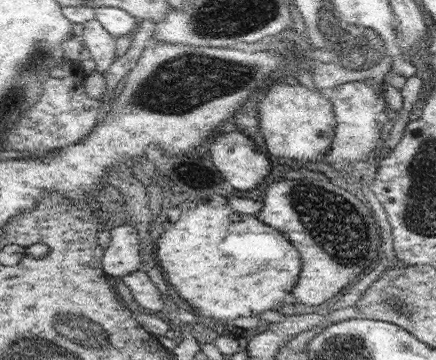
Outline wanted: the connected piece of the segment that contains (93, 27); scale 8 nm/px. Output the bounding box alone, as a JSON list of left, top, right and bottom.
[82,17,117,76]

